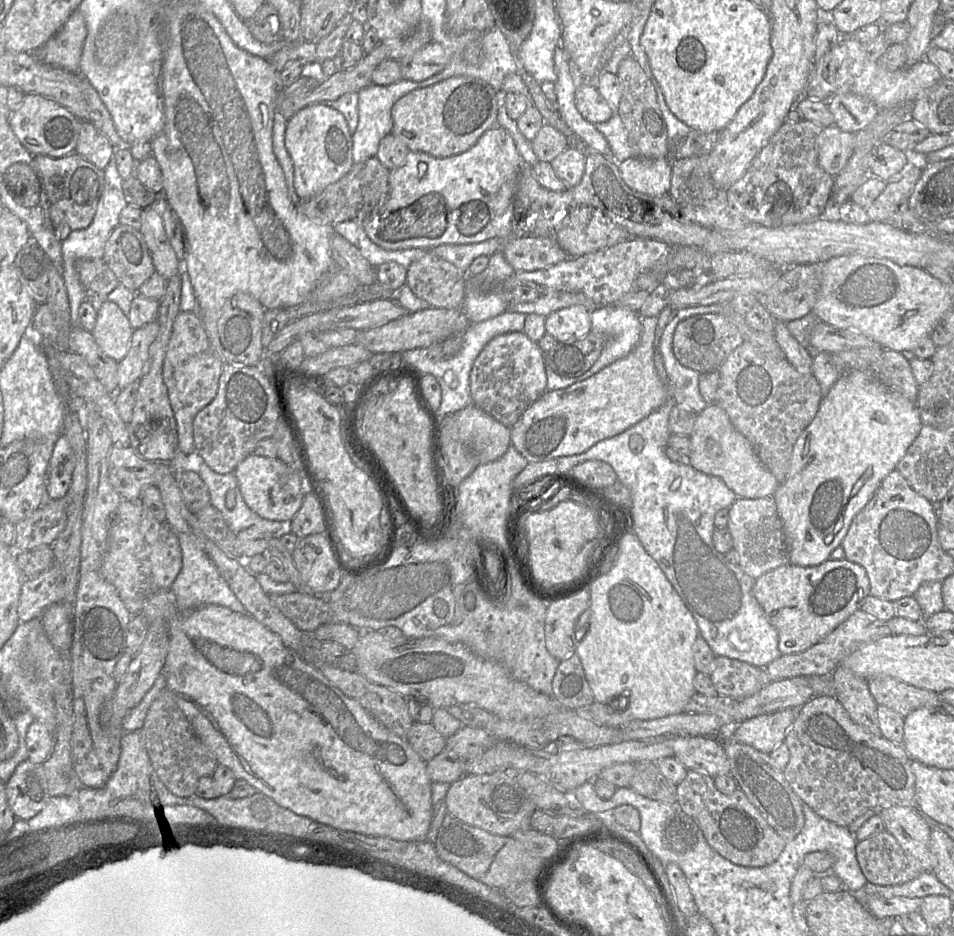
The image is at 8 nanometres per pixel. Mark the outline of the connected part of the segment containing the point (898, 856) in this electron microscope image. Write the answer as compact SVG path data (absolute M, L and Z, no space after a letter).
M887 830L856 842L856 858L866 881L880 886L909 882L922 872Z

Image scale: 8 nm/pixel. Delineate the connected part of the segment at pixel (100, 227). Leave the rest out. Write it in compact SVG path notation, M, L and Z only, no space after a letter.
M114 156L110 159L108 165L104 169L104 190L99 199L95 216L91 224L78 230L71 230L69 236L61 242L62 250L62 266L61 274L63 276L66 288L70 323L71 326L78 325L78 314L80 305L87 299L87 291L83 287L79 275L75 268L75 263L79 259L95 259L100 260L104 256L105 244L116 226L119 225L119 216L123 208L128 204L125 201L123 193L124 179L119 175Z

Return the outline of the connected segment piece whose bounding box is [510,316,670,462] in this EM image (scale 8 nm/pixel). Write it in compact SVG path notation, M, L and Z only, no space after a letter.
M657 316L642 318L640 340L634 349L625 357L604 367L593 376L576 382L566 388L547 390L534 401L510 428L511 444L528 462L557 459L583 453L597 442L615 436L642 419L669 400L669 389L657 374L654 364L655 330Z

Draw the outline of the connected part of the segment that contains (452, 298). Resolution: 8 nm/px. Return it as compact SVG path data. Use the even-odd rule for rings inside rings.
M430 252L411 263L406 283L434 308L461 309L467 292L467 274Z

